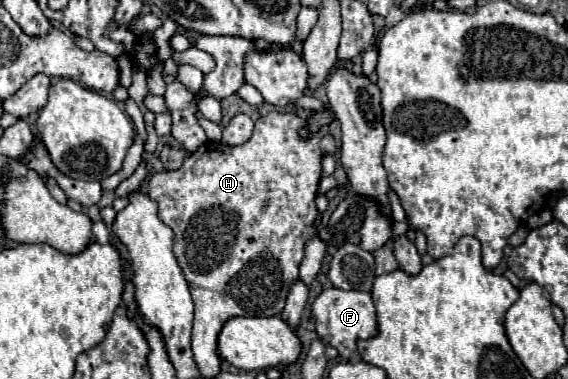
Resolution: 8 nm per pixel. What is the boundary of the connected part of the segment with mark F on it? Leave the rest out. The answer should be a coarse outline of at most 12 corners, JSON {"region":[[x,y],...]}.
{"region":[[325,289],[317,333],[343,359],[377,335],[371,293]]}

